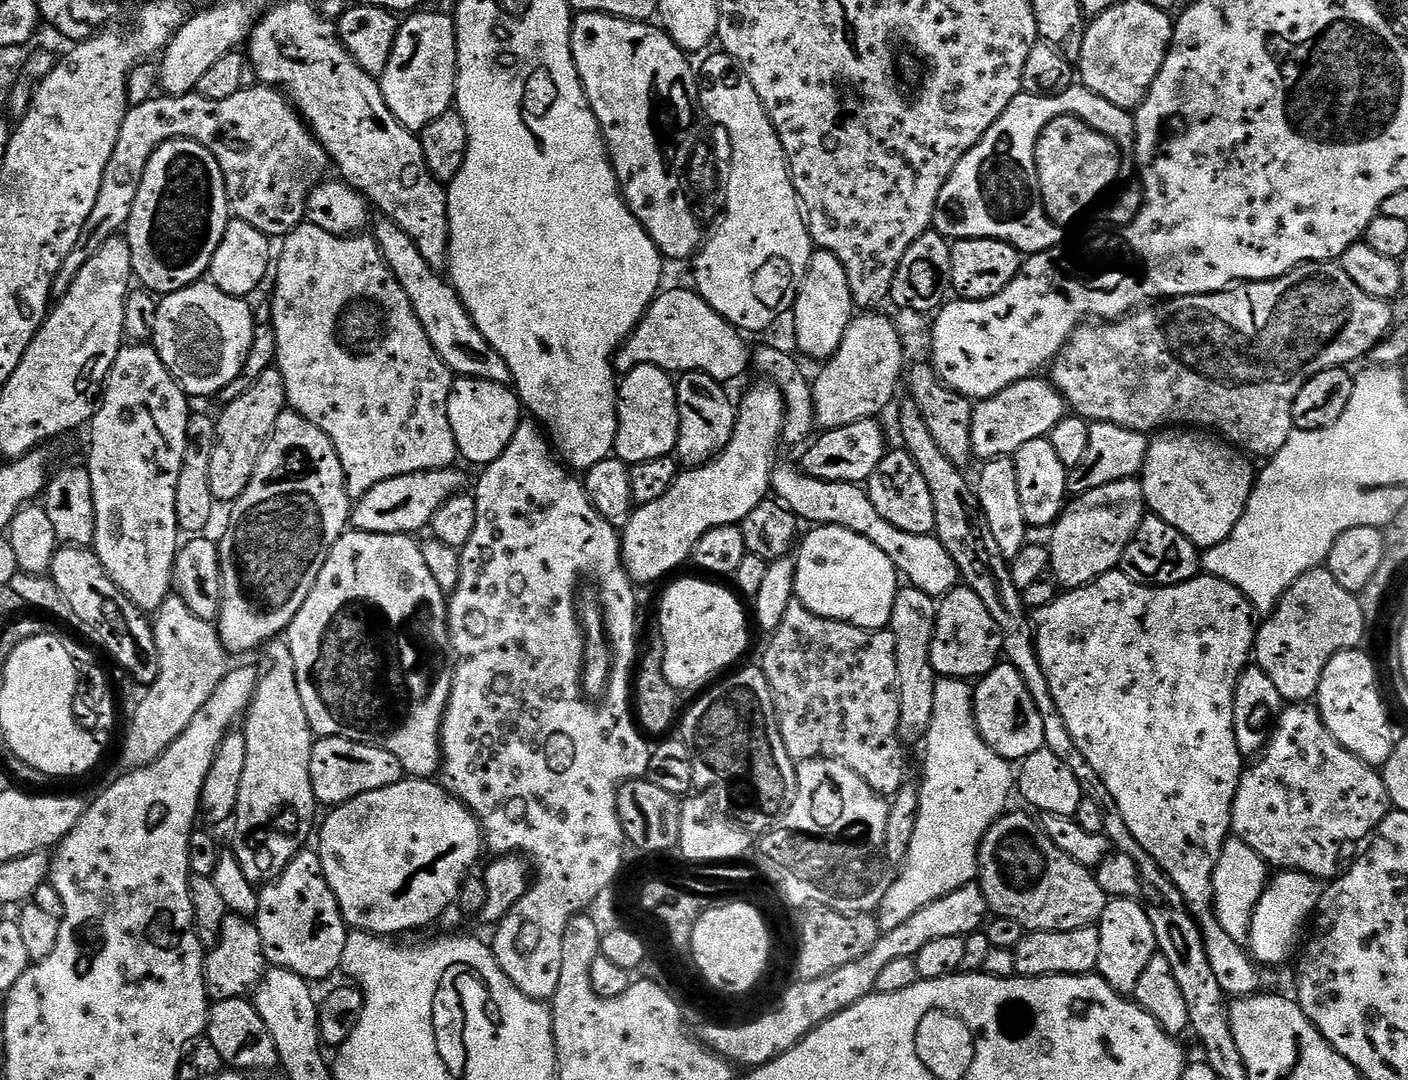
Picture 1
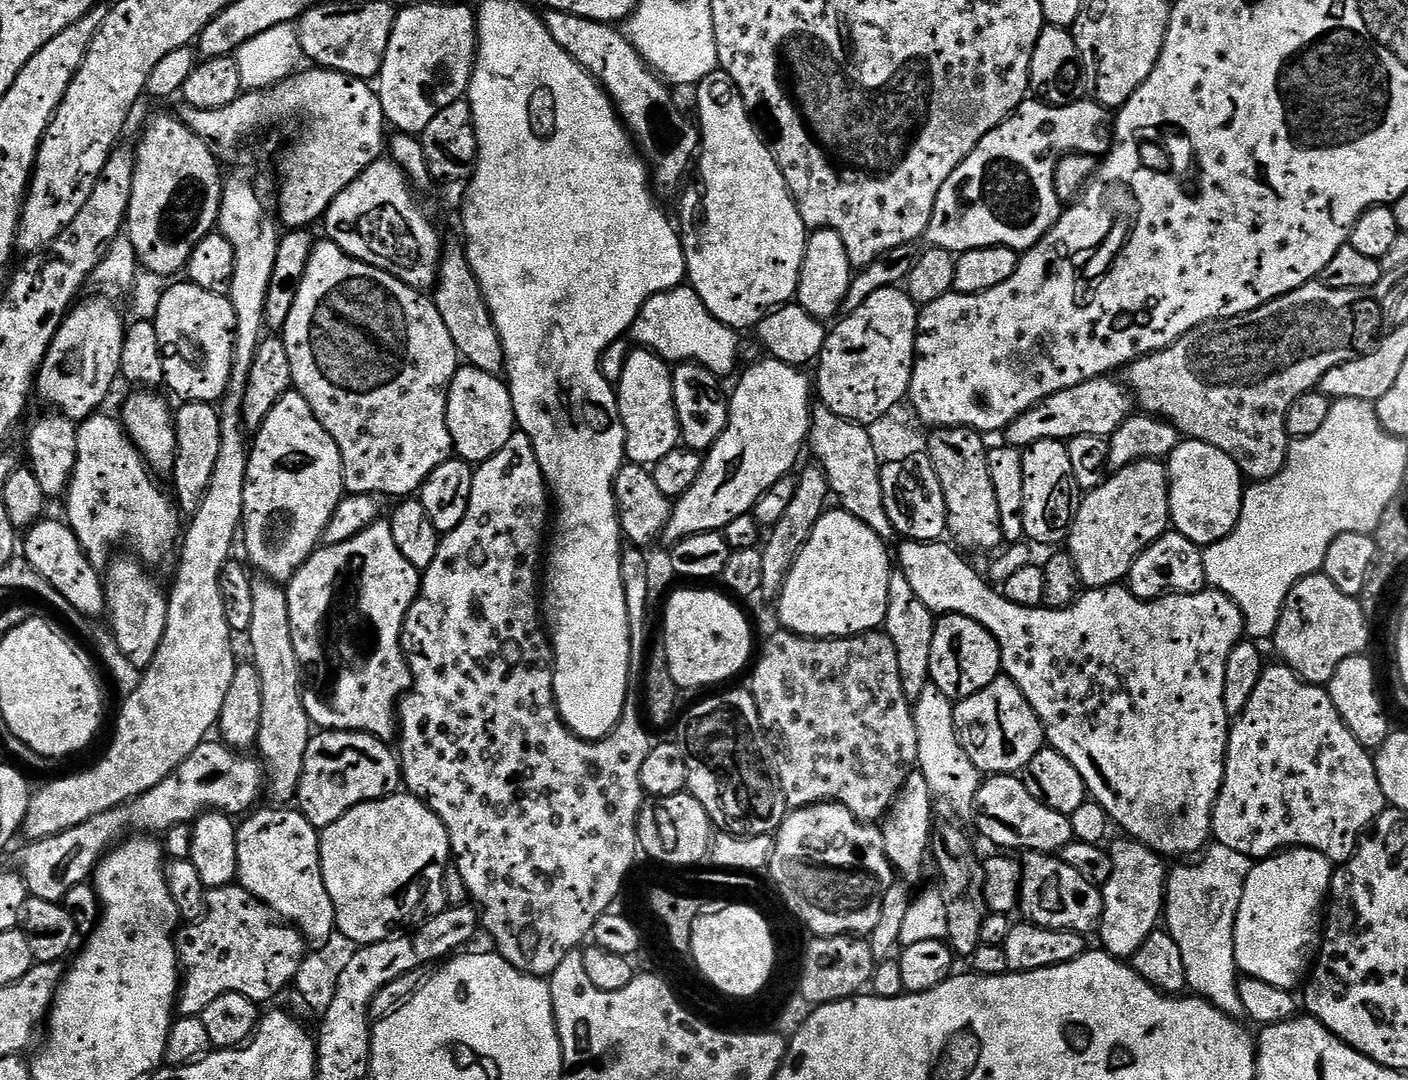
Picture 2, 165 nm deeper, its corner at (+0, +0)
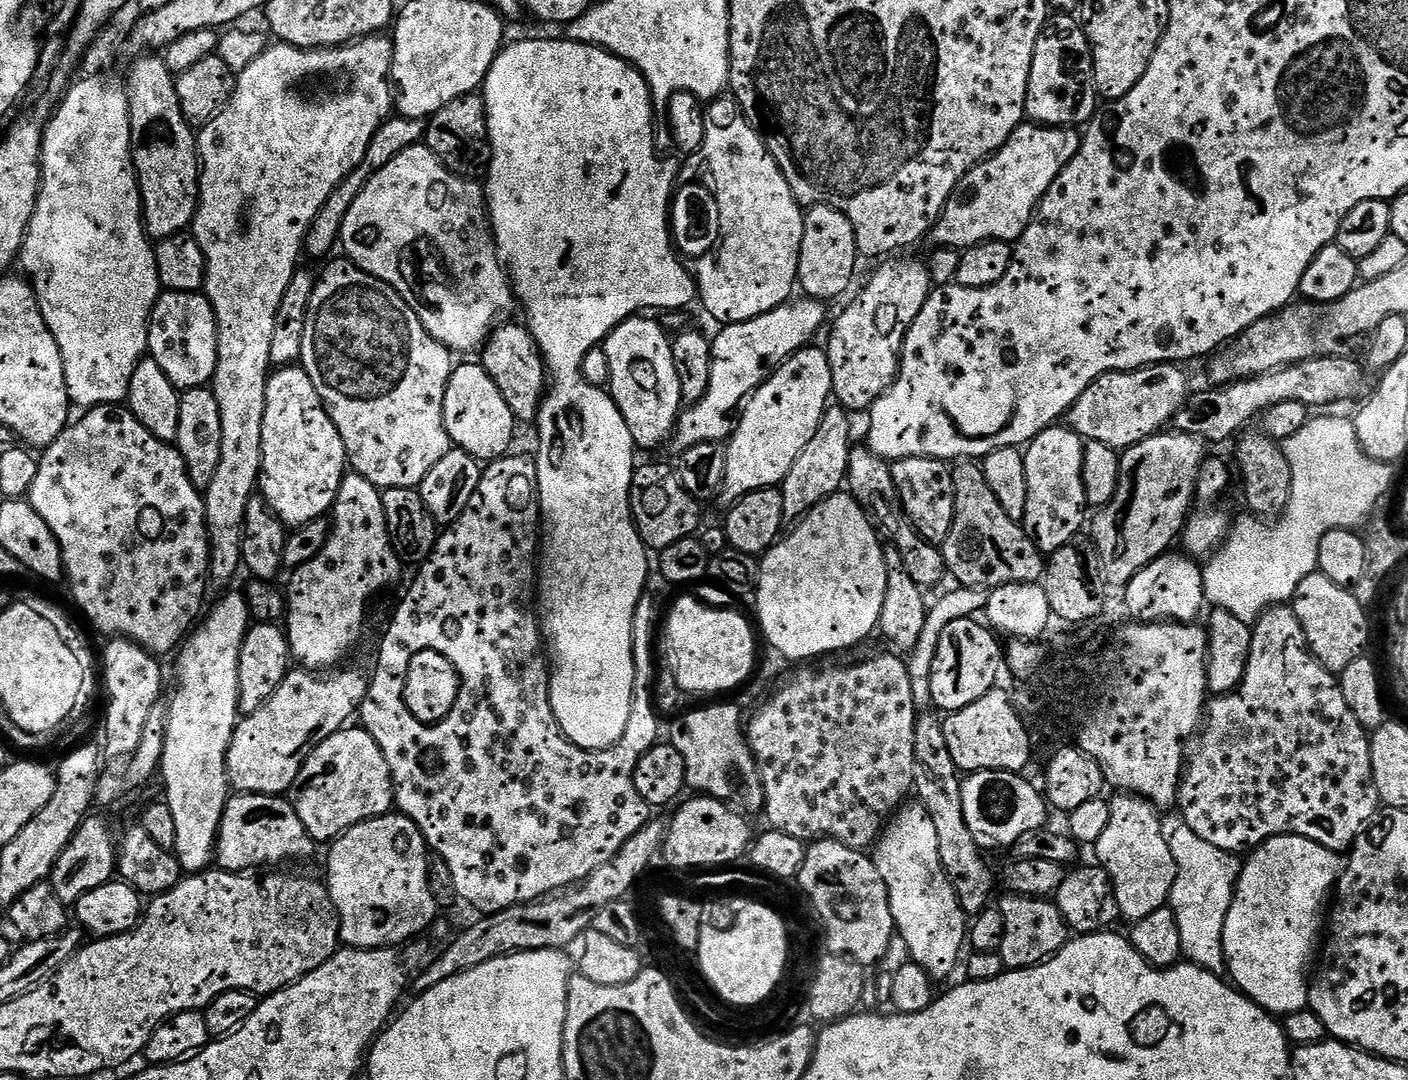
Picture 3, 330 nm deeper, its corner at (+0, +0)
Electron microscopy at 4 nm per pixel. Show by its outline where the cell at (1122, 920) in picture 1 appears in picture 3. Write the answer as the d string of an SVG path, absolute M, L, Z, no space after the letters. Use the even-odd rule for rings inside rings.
M1116 794L1110 800L1110 822L1102 838L1094 845L1094 852L1098 859L1099 867L1106 870L1106 874L1112 879L1114 886L1114 898L1118 902L1118 910L1123 919L1135 922L1146 918L1148 914L1154 914L1154 910L1165 907L1171 901L1172 887L1176 877L1176 863L1174 854L1168 845L1168 836L1164 824L1160 821L1161 813L1149 800L1135 794Z

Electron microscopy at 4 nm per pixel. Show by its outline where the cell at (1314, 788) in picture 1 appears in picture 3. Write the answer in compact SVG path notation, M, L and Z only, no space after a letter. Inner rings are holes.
M1277 606L1268 609L1268 611L1261 614L1260 619L1256 621L1254 625L1254 631L1252 634L1252 645L1250 646L1250 662L1246 662L1246 674L1242 678L1240 685L1228 692L1225 696L1217 696L1207 705L1206 719L1202 725L1202 731L1199 733L1198 739L1195 741L1196 753L1191 753L1190 759L1187 761L1184 769L1184 775L1180 782L1180 794L1178 797L1178 809L1180 808L1180 816L1182 819L1183 827L1194 830L1194 834L1198 834L1198 838L1203 838L1205 842L1210 842L1214 846L1218 846L1218 850L1226 850L1233 854L1251 853L1253 848L1259 848L1261 844L1265 844L1270 838L1275 836L1301 836L1302 838L1310 838L1314 842L1318 842L1322 846L1326 846L1330 850L1344 854L1351 849L1355 844L1356 839L1359 836L1364 835L1369 824L1376 819L1378 813L1382 808L1382 801L1378 794L1378 786L1374 782L1374 770L1372 769L1372 742L1369 733L1358 722L1358 718L1354 718L1354 710L1350 710L1350 706L1346 706L1346 698L1342 694L1340 689L1340 681L1330 671L1326 670L1326 666L1322 666L1322 662L1318 662L1318 658L1308 649L1308 643L1306 642L1306 634L1302 630L1302 622L1298 622L1298 614L1294 614L1294 610L1290 606Z

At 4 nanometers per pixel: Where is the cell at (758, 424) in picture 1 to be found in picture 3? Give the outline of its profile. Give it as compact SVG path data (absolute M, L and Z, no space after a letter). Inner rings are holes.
M816 347L795 352L743 405L726 444L726 478L719 503L731 506L746 494L783 484L798 454L814 438L833 399L828 353Z

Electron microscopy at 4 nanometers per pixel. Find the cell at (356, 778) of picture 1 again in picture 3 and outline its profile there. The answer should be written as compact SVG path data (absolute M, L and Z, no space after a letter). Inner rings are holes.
M345 726L322 742L308 756L308 761L298 770L290 793L290 803L302 818L313 841L331 842L346 830L367 820L387 816L394 808L392 775L386 758L363 727Z

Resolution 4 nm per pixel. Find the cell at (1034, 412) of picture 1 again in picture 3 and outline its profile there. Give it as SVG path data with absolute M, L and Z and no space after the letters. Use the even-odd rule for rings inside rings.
M1150 364L1147 368L1135 368L1132 372L1107 372L1099 376L1094 383L1085 390L1082 398L1074 402L1074 406L1066 417L1067 427L1080 435L1081 440L1087 442L1106 442L1106 446L1117 450L1132 448L1138 442L1157 435L1167 429L1175 421L1178 410L1187 402L1190 395L1188 376L1183 367L1171 364Z

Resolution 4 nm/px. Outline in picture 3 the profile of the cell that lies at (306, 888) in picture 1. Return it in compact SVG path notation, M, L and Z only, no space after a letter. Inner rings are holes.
M236 794L229 799L226 810L222 814L220 833L216 839L214 860L225 872L264 870L269 866L287 865L284 864L287 860L304 860L311 854L312 847L314 847L314 841L308 835L306 826L302 826L302 818L298 818L294 806L284 796L245 796Z

